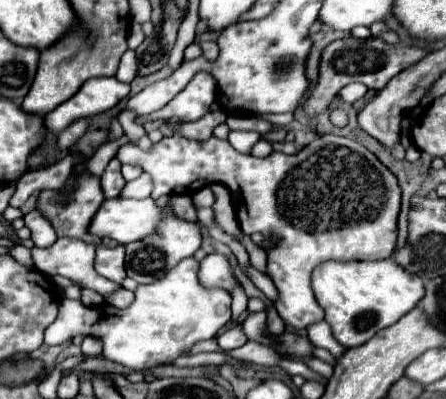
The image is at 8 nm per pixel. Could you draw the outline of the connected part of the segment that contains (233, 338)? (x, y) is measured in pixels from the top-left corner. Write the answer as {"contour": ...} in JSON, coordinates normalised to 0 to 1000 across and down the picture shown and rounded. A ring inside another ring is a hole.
{"contour":[[[527,812],[522,822],[513,822],[504,837],[496,837],[491,847],[487,847],[487,862],[491,862],[491,872],[496,877],[522,877],[522,872],[536,872],[536,867],[545,867],[554,857],[554,842],[549,842],[549,832],[540,827],[540,817],[536,812]]]}

